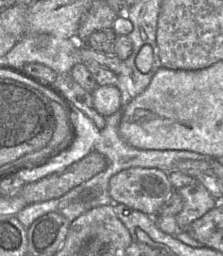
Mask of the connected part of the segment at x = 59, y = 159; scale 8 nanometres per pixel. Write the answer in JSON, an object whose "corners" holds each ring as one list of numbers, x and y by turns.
{"corners":[[72,105,71,109,71,119,77,131,77,138,74,145,70,150,57,156,47,165,20,172,17,177,25,184,33,183,61,172,94,151,94,146,100,137,101,130,96,127,88,116,74,105]]}

